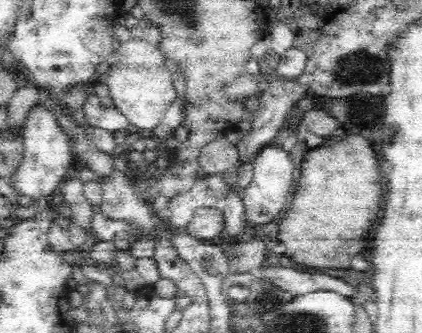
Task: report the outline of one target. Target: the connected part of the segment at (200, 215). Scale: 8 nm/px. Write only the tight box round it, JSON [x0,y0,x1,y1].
[186,207,224,241]

